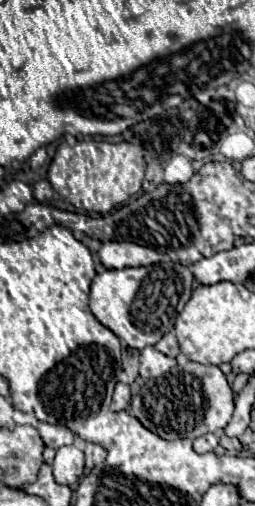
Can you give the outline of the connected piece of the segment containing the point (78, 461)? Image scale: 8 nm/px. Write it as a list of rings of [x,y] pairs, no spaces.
[[[66,445],[56,451],[54,479],[64,485],[76,485],[84,473],[84,451],[78,445]]]

